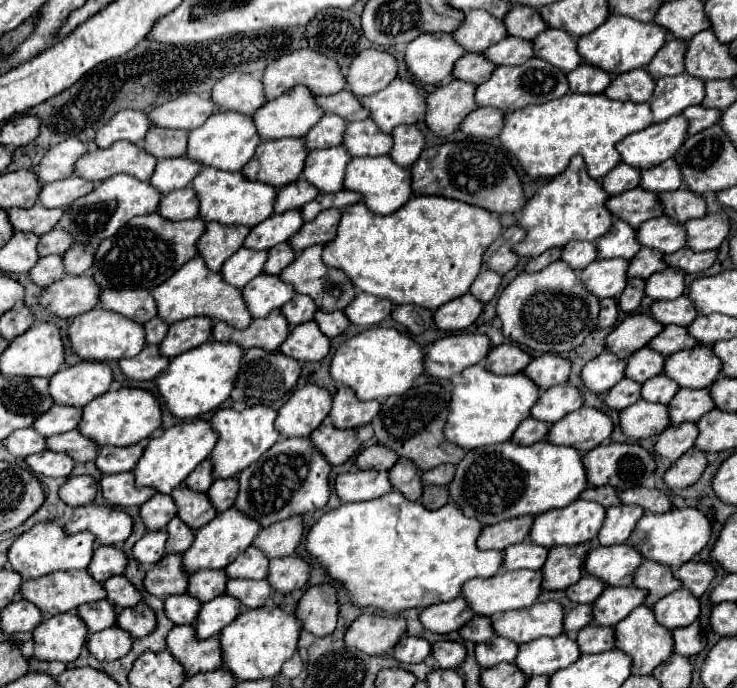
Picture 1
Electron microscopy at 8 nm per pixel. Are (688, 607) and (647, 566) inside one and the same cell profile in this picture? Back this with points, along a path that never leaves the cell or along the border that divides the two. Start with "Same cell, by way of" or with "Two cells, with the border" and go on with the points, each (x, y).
Two cells, with the border (653, 607), (660, 599), (673, 593), (676, 589), (681, 589), (683, 586)

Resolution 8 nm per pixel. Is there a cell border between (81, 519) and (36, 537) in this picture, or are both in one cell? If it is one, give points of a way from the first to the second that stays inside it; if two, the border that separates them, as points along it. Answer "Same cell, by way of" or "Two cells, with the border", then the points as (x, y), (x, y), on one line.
Two cells, with the border (63, 527), (65, 534), (69, 536), (77, 535), (81, 532), (89, 532), (95, 538), (97, 546)

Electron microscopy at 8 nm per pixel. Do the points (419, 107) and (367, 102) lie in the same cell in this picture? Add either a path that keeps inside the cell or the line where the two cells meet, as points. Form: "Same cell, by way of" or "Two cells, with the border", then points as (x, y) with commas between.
Same cell, by way of (393, 104)

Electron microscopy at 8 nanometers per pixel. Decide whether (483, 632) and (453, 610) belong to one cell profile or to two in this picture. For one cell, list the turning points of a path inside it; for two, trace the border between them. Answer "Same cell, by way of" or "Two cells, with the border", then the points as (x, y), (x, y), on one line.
Two cells, with the border (458, 631), (460, 630), (460, 627), (462, 627), (462, 625), (465, 625), (468, 621), (470, 621), (470, 619), (473, 619), (475, 616)

